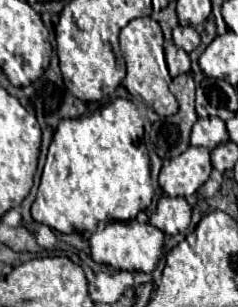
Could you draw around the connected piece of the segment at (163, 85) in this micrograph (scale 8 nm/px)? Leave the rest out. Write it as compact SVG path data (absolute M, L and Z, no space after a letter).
M151 17L133 19L127 27L121 29L121 35L119 35L121 53L123 53L123 59L127 65L127 75L123 79L123 87L131 95L137 93L157 115L169 117L169 115L177 113L179 105L177 105L177 99L173 97L173 93L169 91L172 77L169 75L165 61L164 40L159 23Z

